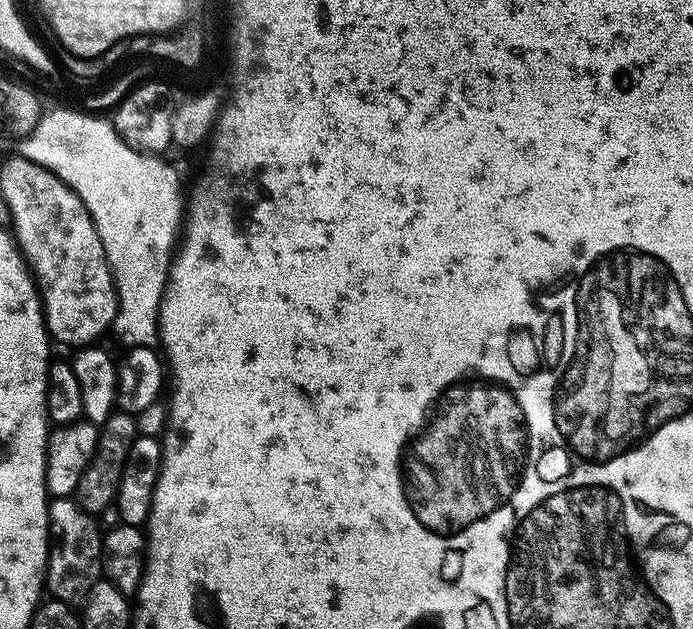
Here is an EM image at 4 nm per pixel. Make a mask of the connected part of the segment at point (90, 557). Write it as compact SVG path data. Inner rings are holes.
M53 499L48 505L48 575L46 588L64 604L79 605L101 579L102 528L95 524L93 513L84 512L75 499Z

